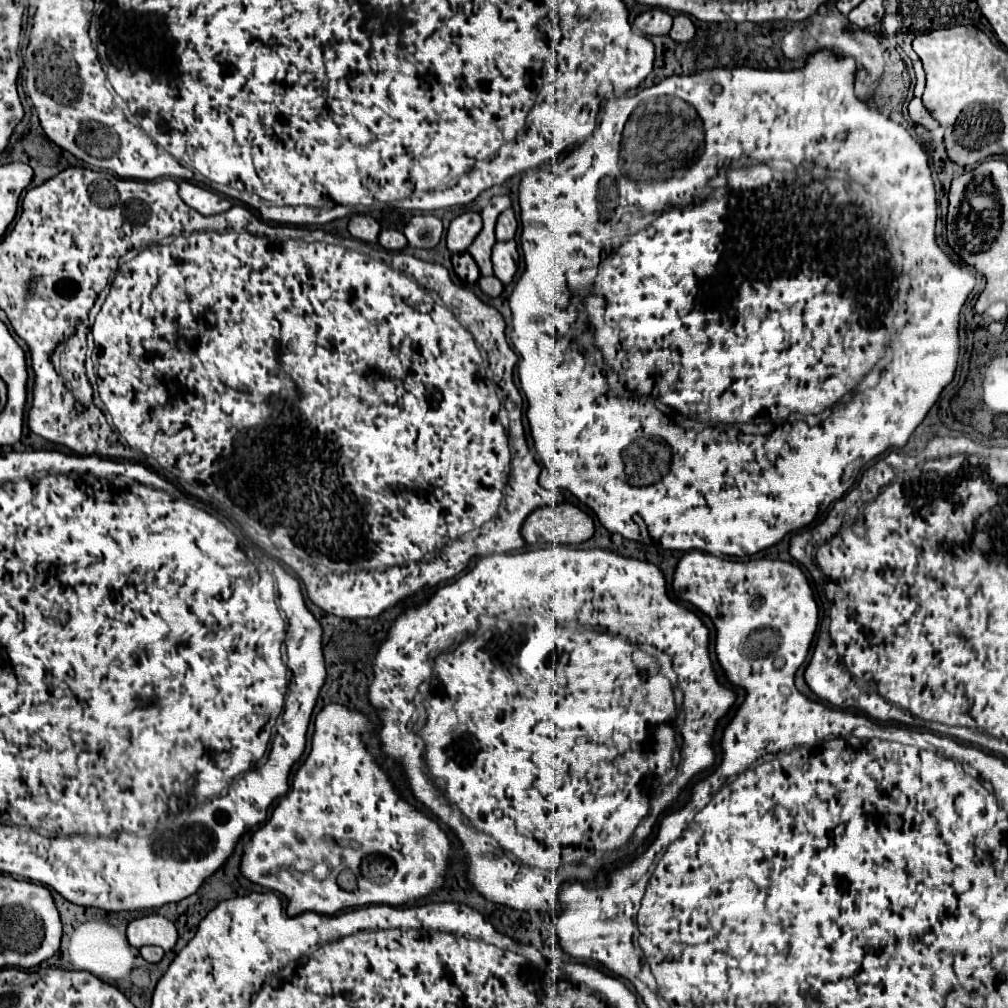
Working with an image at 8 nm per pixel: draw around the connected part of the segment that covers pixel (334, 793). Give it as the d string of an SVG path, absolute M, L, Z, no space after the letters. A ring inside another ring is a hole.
M340 703L326 705L318 713L318 725L312 737L312 751L302 767L296 771L292 791L288 791L286 797L280 799L270 821L266 821L244 845L244 857L240 863L244 877L252 883L286 895L290 901L288 915L296 915L302 911L334 915L350 907L374 903L406 905L430 895L444 885L450 839L426 813L404 803L404 799L396 793L392 781L374 763L374 757L364 745L366 733L370 733L372 729L374 727L366 719L366 715L346 709ZM344 869L356 873L358 887L354 891L344 891L336 883L338 873Z

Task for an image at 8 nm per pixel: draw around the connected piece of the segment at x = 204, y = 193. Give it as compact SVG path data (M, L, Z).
M190 181L180 183L180 197L188 207L196 209L202 215L216 215L232 207L232 201L228 197L214 193L210 189L204 189L200 185L194 185Z

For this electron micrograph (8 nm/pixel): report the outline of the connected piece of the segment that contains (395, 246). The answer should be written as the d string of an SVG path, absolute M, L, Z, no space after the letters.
M384 229L384 231L380 231L378 243L384 249L388 249L388 251L400 251L400 249L404 249L408 245L406 237L400 231L396 231L396 229Z

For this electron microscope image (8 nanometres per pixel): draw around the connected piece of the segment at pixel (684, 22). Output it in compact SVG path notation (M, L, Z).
M688 15L674 17L674 25L670 31L670 37L674 41L690 41L694 37L694 33L696 33L696 29L694 29L694 23L690 21Z

